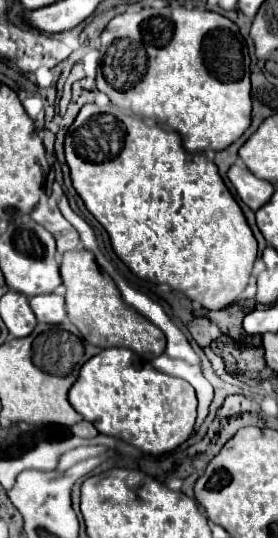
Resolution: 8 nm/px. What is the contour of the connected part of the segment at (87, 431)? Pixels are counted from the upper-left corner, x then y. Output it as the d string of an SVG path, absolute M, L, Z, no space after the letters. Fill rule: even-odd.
M88 421L76 423L76 425L72 427L72 433L74 433L74 435L80 435L80 437L96 437L96 435L98 435L96 427L94 427L92 423L88 423Z

